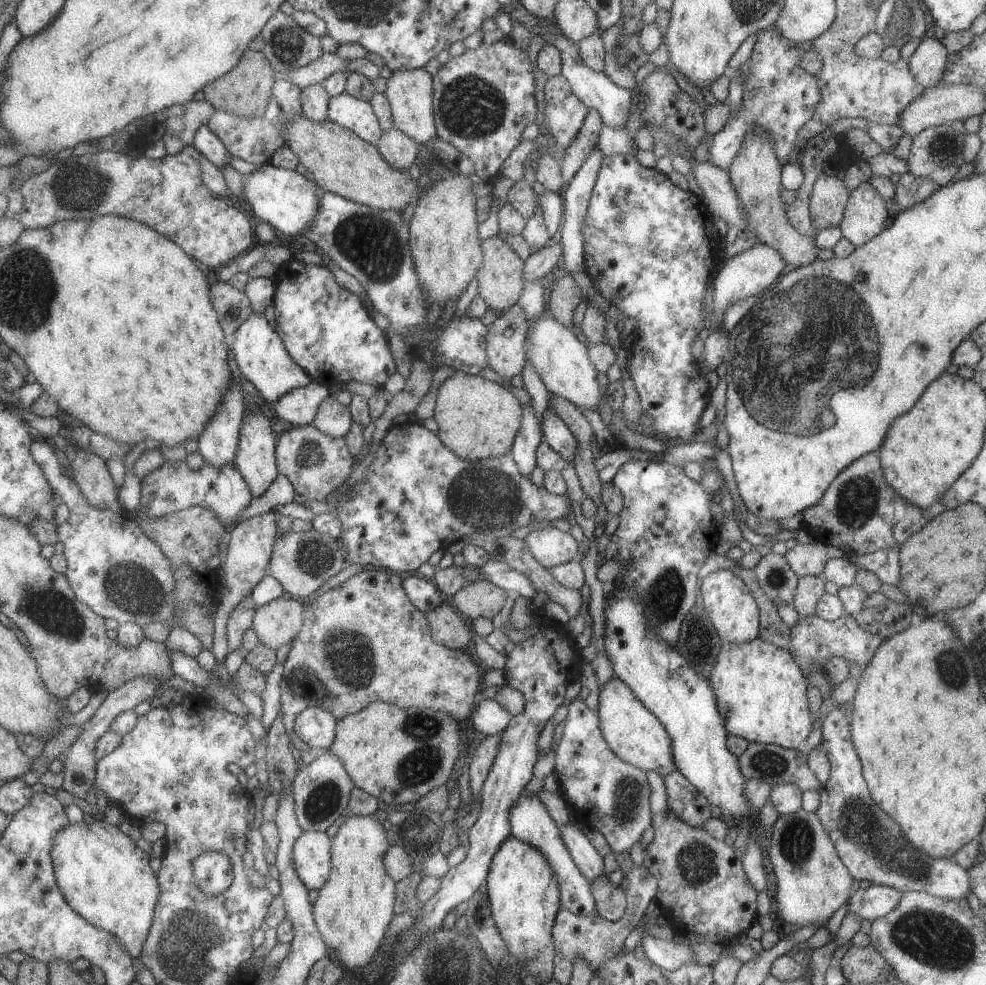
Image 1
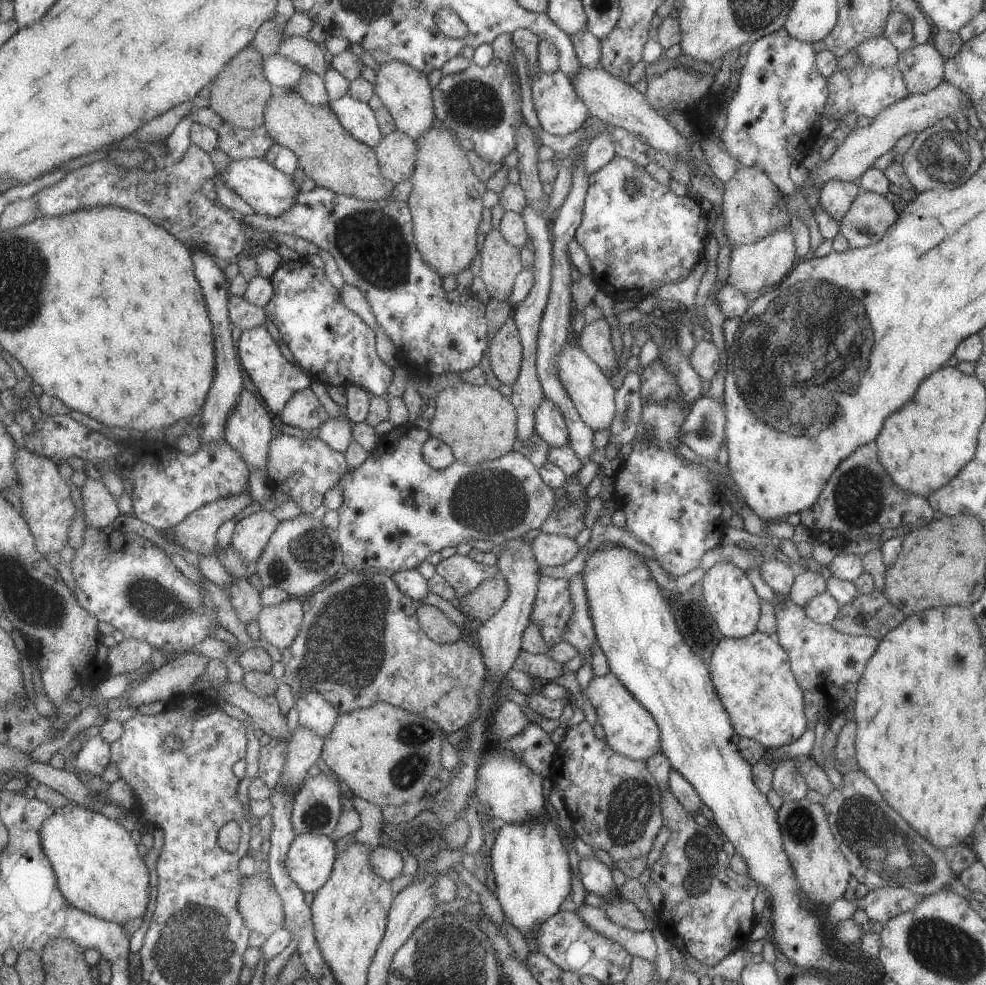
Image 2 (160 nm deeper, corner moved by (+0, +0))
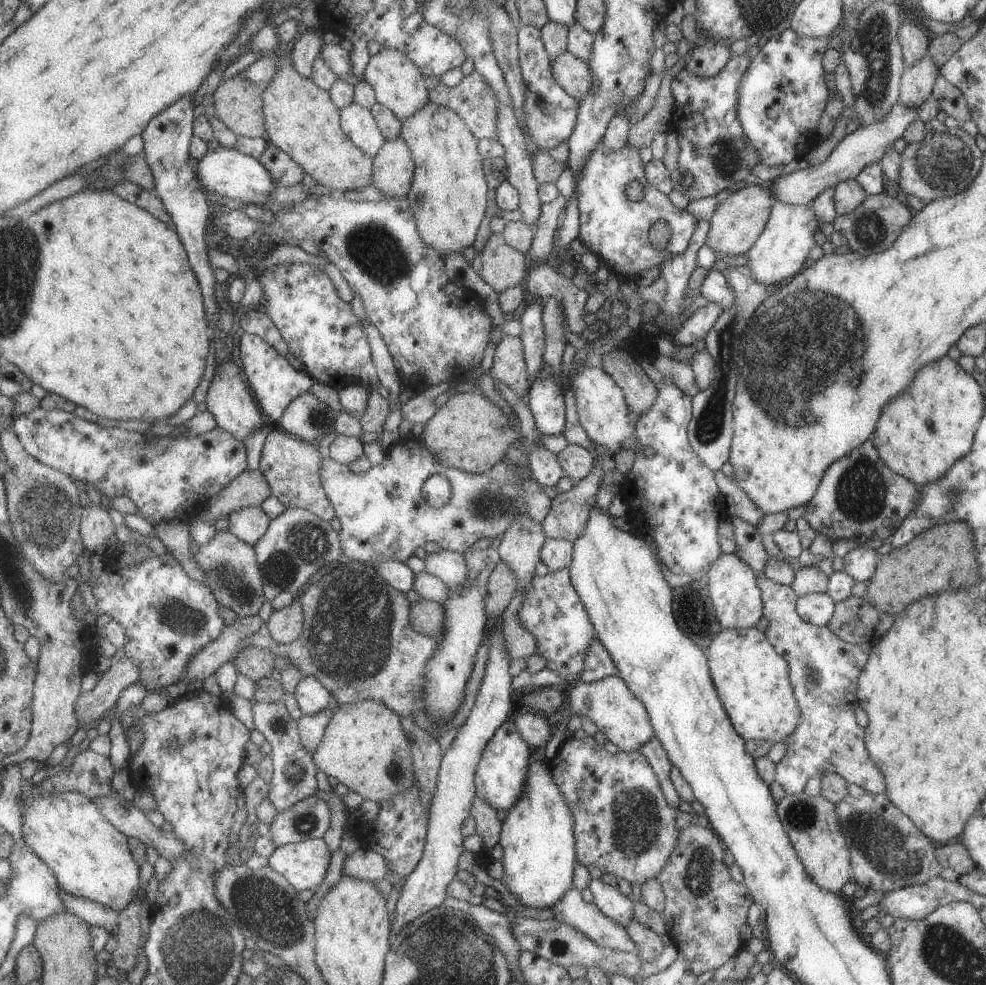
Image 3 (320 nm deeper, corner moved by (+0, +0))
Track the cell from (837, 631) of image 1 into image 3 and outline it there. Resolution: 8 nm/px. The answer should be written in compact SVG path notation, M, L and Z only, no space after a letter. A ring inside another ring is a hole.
M761 571L756 574L756 583L762 600L762 616L768 622L763 631L764 636L787 663L788 679L800 712L793 732L782 740L786 749L781 760L775 763L774 780L787 795L792 795L800 793L810 777L835 773L846 783L856 784L867 793L885 794L883 773L870 759L864 745L864 730L857 725L853 715L853 709L857 704L855 700L858 676L867 662L869 647L846 643L838 639L825 625L818 627L801 620L795 610L797 596L790 585L777 584Z

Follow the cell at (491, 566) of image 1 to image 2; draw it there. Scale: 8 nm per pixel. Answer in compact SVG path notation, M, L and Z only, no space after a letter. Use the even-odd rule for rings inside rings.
M453 555L446 560L441 560L435 568L435 573L443 578L453 591L457 598L469 594L479 583L487 578L493 578L499 573L496 564L493 566L484 566L475 563L467 556Z

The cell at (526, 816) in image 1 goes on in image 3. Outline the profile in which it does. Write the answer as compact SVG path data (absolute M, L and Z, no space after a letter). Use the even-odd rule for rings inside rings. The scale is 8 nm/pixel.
M512 718L504 720L487 741L477 763L476 794L496 810L507 810L522 793L529 755L530 747L517 732Z

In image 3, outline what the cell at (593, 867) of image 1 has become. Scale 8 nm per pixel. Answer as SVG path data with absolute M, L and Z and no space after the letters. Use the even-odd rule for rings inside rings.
M590 878L587 888L593 896L592 903L599 909L599 912L610 918L615 924L625 928L634 918L634 902L630 897L623 896L617 886L606 885L600 878Z

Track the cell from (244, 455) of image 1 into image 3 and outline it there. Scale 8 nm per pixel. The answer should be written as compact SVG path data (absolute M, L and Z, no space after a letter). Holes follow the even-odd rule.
M231 359L221 361L215 366L204 400L207 410L216 422L216 426L230 432L240 441L252 435L253 430L265 423L265 418L245 380L244 372L241 372L239 366L233 363Z

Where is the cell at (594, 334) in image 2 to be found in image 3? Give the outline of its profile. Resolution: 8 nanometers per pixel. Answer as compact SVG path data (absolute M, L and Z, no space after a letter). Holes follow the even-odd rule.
M618 348L605 353L601 368L620 386L631 413L639 418L647 412L656 398L657 387L627 352Z

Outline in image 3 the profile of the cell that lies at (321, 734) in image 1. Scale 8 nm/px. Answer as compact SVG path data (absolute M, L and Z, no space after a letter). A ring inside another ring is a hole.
M312 676L301 678L294 688L293 697L303 715L312 715L321 712L330 706L330 692Z

